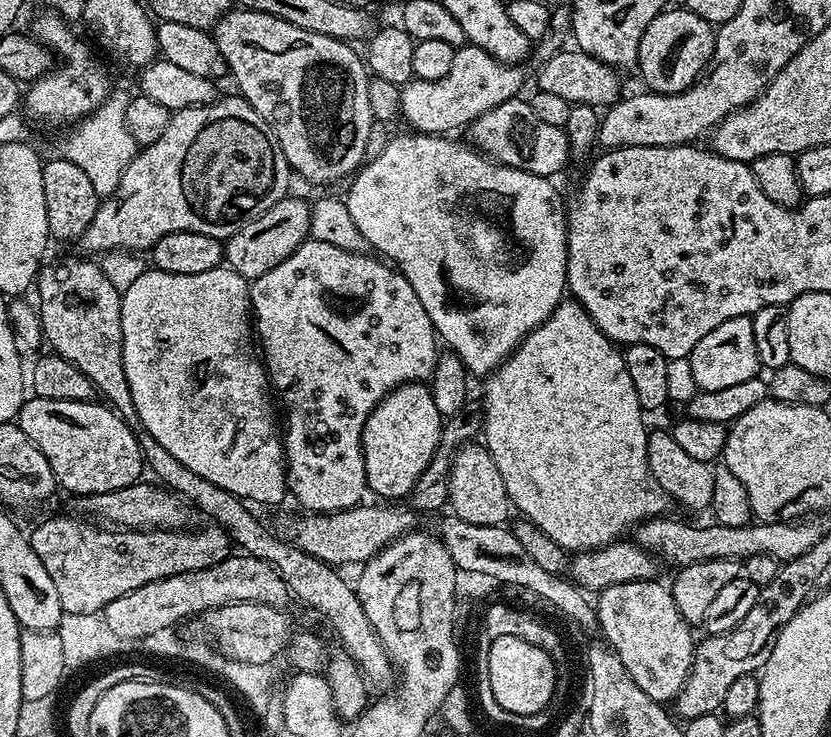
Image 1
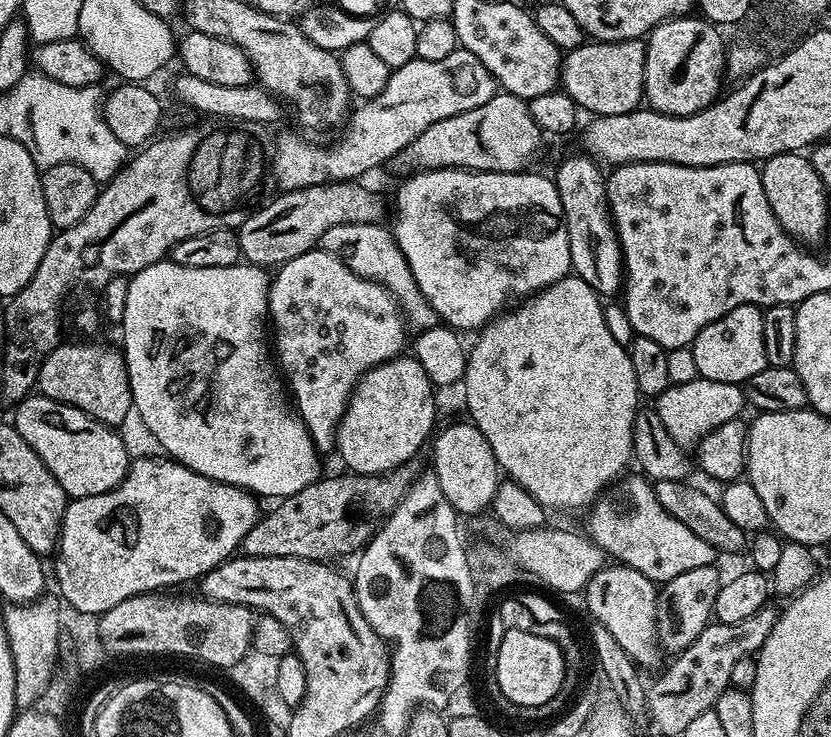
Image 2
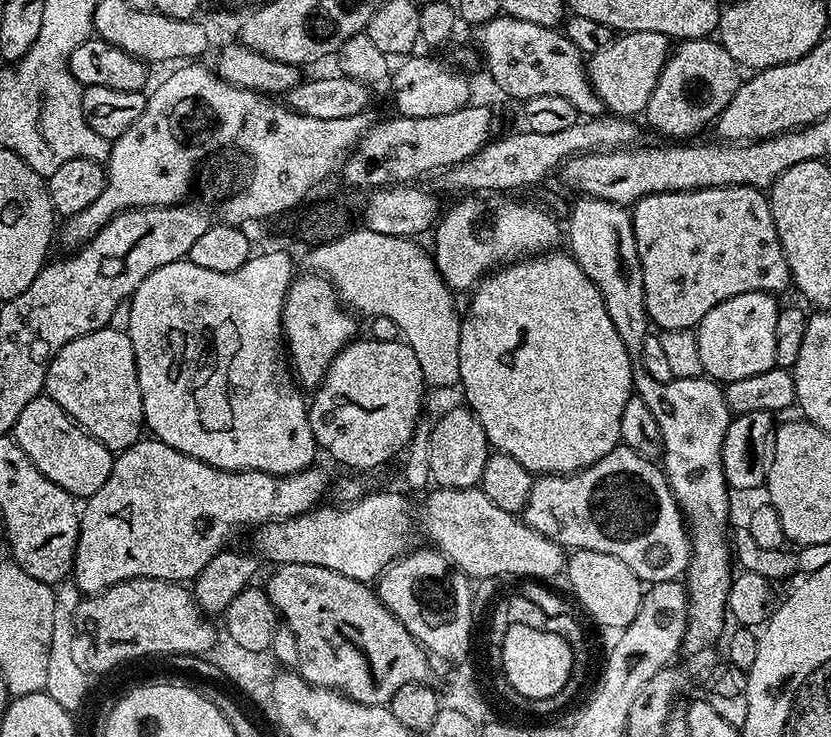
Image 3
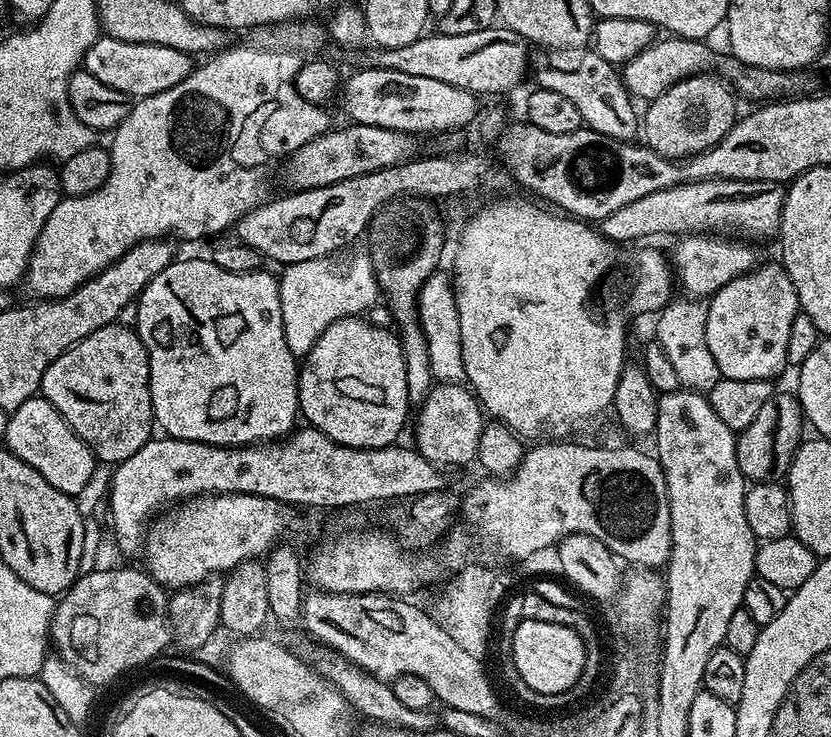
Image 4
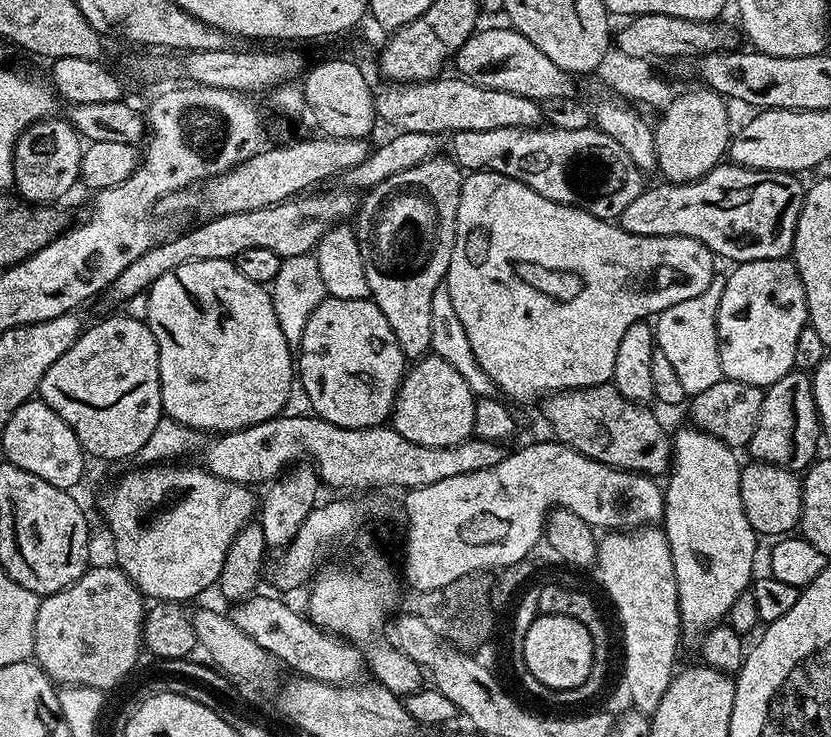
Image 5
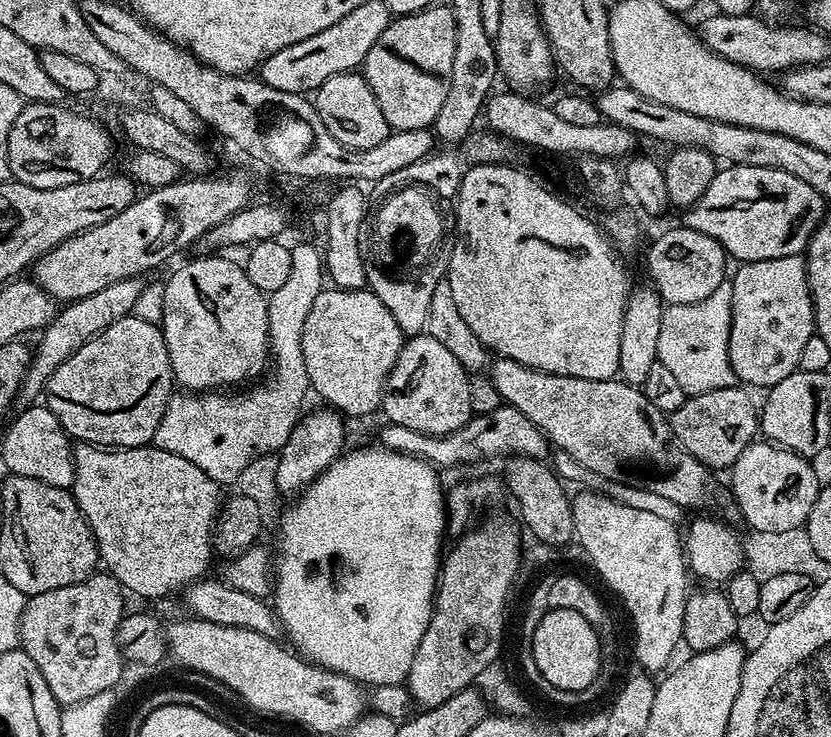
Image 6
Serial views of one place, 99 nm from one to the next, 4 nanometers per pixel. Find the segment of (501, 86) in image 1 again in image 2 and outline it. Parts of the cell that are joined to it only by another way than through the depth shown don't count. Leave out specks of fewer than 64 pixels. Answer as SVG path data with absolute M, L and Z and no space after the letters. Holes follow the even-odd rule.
M457 47L454 54L446 54L438 62L418 59L406 62L406 66L389 71L382 94L363 101L361 108L347 117L346 127L339 133L340 144L323 148L320 144L311 144L309 137L299 131L277 135L274 140L276 183L281 189L291 190L311 184L359 181L371 168L387 165L426 126L434 126L442 118L454 118L454 114L466 114L466 110L490 102L497 91L498 85L490 70L465 48Z

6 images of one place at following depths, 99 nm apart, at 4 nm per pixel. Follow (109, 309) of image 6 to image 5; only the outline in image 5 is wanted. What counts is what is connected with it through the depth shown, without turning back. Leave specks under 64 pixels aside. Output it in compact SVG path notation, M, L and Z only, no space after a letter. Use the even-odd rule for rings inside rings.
M348 190L339 191L324 192L321 196L301 194L262 210L246 210L242 214L226 214L205 219L208 220L205 224L200 224L173 240L165 239L159 246L142 254L142 258L130 262L130 266L126 266L126 270L122 270L122 274L118 274L118 278L112 283L110 295L117 302L129 300L134 298L134 294L147 292L152 283L162 278L162 274L166 274L166 270L174 270L186 262L235 261L236 256L242 254L242 250L251 250L254 246L274 250L274 254L281 258L307 256L332 227L343 225L357 211L358 200L352 197L355 195Z

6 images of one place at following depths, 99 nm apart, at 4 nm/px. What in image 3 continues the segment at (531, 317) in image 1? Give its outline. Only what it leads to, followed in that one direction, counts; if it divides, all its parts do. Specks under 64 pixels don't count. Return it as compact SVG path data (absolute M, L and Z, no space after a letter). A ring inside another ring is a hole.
M468 194L452 209L445 211L435 225L434 259L441 277L452 290L475 289L476 285L501 266L517 260L539 256L555 249L562 240L562 224L539 203L511 200L508 194L492 194L480 199Z

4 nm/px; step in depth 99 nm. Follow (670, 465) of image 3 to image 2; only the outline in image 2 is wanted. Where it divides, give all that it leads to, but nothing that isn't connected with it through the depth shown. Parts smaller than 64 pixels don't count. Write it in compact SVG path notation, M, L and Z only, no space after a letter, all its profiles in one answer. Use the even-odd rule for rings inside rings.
M579 155L566 157L554 171L558 198L562 198L564 207L566 238L570 238L570 262L575 275L582 277L601 297L607 298L621 291L624 255L608 209L605 173L600 173L601 165L593 157ZM700 377L692 382L669 385L654 402L654 410L662 419L663 426L670 436L685 448L695 447L702 437L723 422L737 419L745 406L744 389L741 385Z

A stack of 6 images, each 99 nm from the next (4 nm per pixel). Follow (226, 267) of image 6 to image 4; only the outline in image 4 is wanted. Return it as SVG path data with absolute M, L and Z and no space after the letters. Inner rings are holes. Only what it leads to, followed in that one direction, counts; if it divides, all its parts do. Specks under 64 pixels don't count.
M210 258L204 260L173 259L152 281L144 287L135 301L136 333L146 346L146 354L150 362L150 402L152 418L157 429L160 428L165 437L174 440L189 440L213 444L219 448L243 448L249 444L276 442L289 435L297 427L300 410L300 377L298 360L293 356L290 346L286 346L286 334L282 326L282 302L280 301L280 282L275 275L257 270L246 274L234 274L230 270L222 270Z

